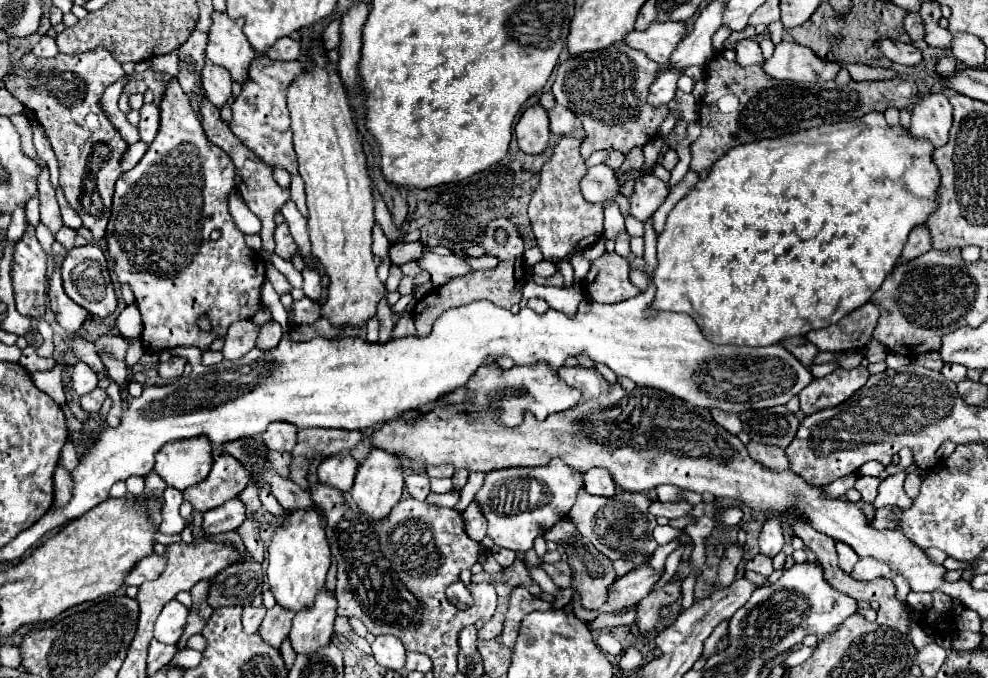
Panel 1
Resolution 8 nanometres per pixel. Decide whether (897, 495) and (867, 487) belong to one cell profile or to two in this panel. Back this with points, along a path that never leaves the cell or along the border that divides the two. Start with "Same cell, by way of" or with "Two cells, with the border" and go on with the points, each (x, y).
Two cells, with the border (873, 505), (873, 502), (875, 501), (875, 498), (878, 494), (879, 484), (882, 481)

